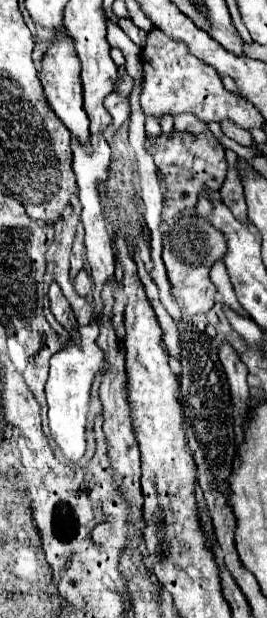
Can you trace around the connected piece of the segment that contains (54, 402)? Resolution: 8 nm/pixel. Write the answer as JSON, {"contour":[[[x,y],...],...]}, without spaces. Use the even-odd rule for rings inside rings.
{"contour":[[[93,322],[89,326],[79,326],[79,344],[67,342],[61,352],[51,358],[49,380],[45,386],[45,396],[49,404],[49,428],[63,450],[63,456],[71,462],[79,462],[85,454],[85,422],[87,422],[87,408],[89,408],[89,392],[97,372],[103,370],[103,350],[95,344],[99,334],[99,324]]]}

